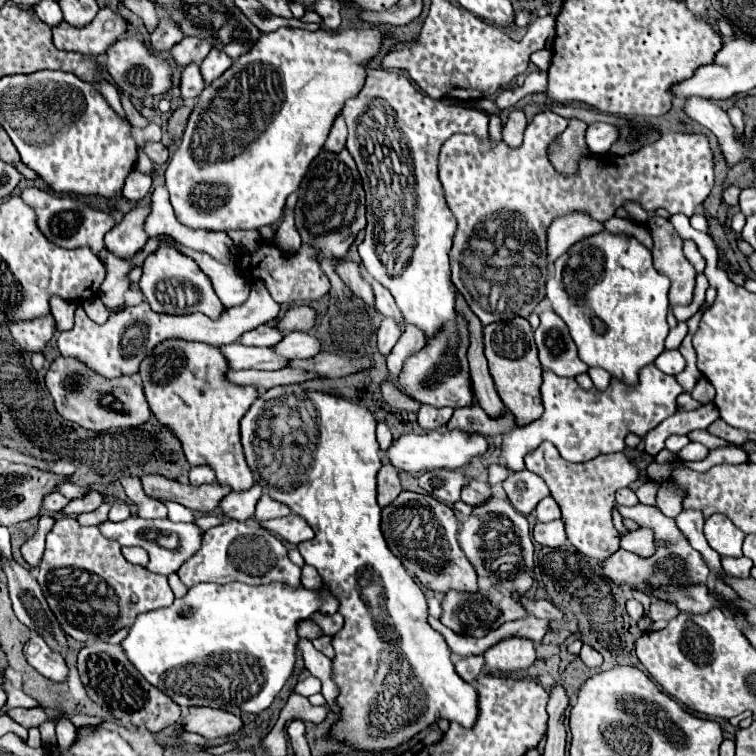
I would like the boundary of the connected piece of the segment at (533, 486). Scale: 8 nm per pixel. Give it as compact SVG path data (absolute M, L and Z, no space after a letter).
M530 470L512 472L502 486L512 506L524 516L528 516L536 508L536 504L548 496L546 482L540 476L532 474Z

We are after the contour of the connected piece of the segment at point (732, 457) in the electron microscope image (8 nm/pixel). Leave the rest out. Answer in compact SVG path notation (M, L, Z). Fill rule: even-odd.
M730 444L730 446L724 446L724 448L710 450L710 454L708 454L706 460L702 460L702 462L690 462L688 466L694 468L694 470L698 470L698 472L706 472L714 464L742 464L746 460L748 460L748 454L744 452L744 448L736 446L736 444Z

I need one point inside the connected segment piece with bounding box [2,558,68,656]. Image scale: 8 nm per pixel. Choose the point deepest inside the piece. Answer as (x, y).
(29, 603)

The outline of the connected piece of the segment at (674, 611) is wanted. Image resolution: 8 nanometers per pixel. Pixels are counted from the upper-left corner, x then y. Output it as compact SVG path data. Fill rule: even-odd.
M652 600L652 604L650 604L652 620L672 620L678 614L680 614L678 608L670 608L670 604L658 604L658 600Z

